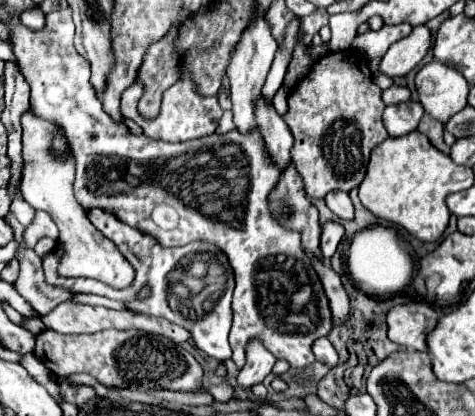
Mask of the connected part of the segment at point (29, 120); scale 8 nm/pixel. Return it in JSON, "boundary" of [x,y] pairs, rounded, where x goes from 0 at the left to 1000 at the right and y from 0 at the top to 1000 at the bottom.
{"boundary":[[[63,257],[59,267],[46,276],[46,373],[51,373],[51,416],[46,416],[46,445],[42,445],[42,464],[46,474],[72,498],[72,502],[88,502],[97,512],[105,512],[105,522],[114,526],[114,536],[126,550],[126,570],[131,570],[131,594],[139,603],[139,613],[126,627],[122,656],[131,666],[189,666],[189,671],[206,671],[232,690],[269,690],[282,675],[282,647],[274,642],[274,632],[265,632],[265,618],[248,603],[248,594],[240,594],[240,584],[232,584],[232,575],[223,575],[206,550],[198,550],[198,541],[181,526],[181,507],[173,502],[173,493],[160,483],[156,459],[152,459],[152,440],[156,440],[156,373],[147,368],[147,358],[139,368],[122,368],[109,358],[114,344],[114,325],[131,315],[118,296],[105,296],[101,286],[80,286],[80,276],[63,276]]]}

